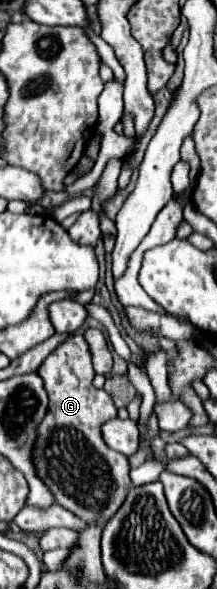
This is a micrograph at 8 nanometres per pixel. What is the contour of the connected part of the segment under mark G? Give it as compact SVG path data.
M81 334L69 336L45 358L38 373L45 382L45 390L49 394L49 410L43 424L39 426L39 438L33 450L37 474L53 492L53 496L57 498L57 504L61 504L63 508L67 508L69 512L73 512L87 524L105 526L111 520L111 516L119 510L119 506L123 504L123 498L127 496L131 488L131 480L129 480L131 464L127 456L111 450L101 436L101 426L117 416L117 408L105 390L97 390L91 384L95 372L91 366L91 352L87 348L85 338Z

